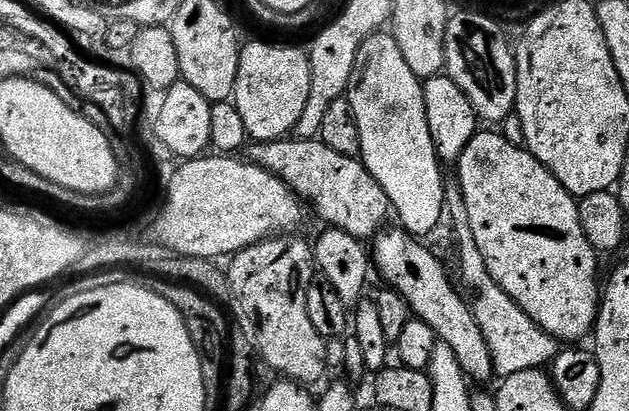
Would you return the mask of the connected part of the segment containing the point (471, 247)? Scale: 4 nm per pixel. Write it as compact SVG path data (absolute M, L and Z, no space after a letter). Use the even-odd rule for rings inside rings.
M466 225L461 226L460 231L460 279L462 287L464 282L463 290L472 291L470 306L478 321L478 329L482 329L482 337L486 337L486 345L490 345L490 357L494 361L494 369L500 379L523 371L539 371L551 364L558 354L557 339L543 331L537 323L530 321L530 317L522 313L519 305L496 284L494 277L490 277L490 269L486 269L486 257L482 257L482 249L478 249L478 241L474 241L474 233Z

